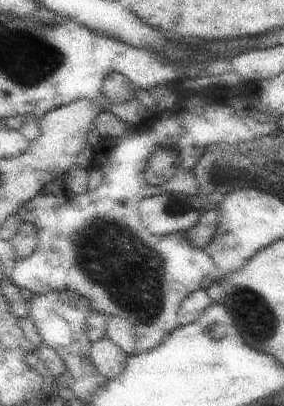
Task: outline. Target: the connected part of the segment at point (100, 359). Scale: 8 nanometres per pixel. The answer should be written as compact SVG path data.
M107 335L91 347L90 357L94 367L106 380L118 377L125 368L127 355Z

